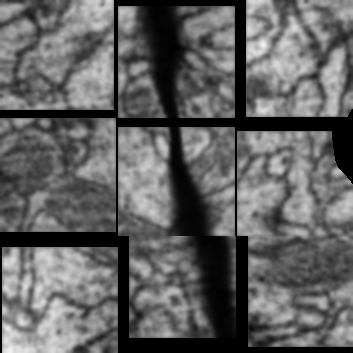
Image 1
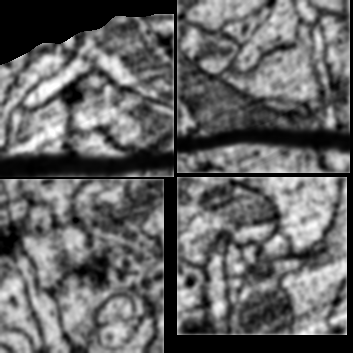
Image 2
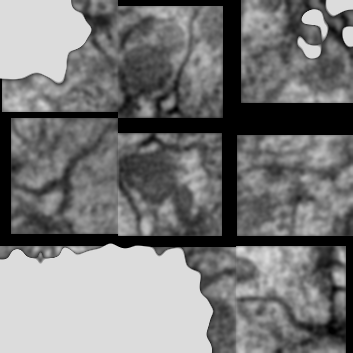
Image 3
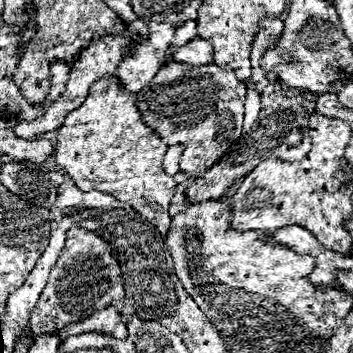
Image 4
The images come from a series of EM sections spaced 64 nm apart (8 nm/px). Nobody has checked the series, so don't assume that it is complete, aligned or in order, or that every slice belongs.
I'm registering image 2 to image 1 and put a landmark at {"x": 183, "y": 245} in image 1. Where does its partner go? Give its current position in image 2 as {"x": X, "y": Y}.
{"x": 211, "y": 111}

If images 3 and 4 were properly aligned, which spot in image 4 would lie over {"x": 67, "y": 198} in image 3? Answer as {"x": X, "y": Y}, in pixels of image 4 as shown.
{"x": 59, "y": 146}

